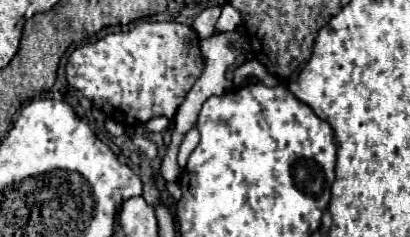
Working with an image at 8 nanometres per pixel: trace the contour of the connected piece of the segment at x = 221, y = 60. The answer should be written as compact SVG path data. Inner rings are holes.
M232 30L232 32L214 32L210 38L204 38L200 40L200 50L202 50L202 56L204 56L204 72L202 76L194 82L194 86L190 88L190 92L186 94L184 102L180 104L176 116L174 116L174 130L172 130L172 142L166 150L166 156L162 160L162 166L160 166L160 176L166 180L166 182L174 182L178 180L178 174L180 174L180 168L176 164L176 154L178 154L178 146L184 138L184 134L196 124L196 118L200 114L200 106L210 98L210 96L220 96L224 92L228 92L228 80L226 80L226 70L228 66L234 64L234 60L238 58L238 54L246 54L250 52L250 46L248 46L248 40L246 36L240 32L240 30Z

